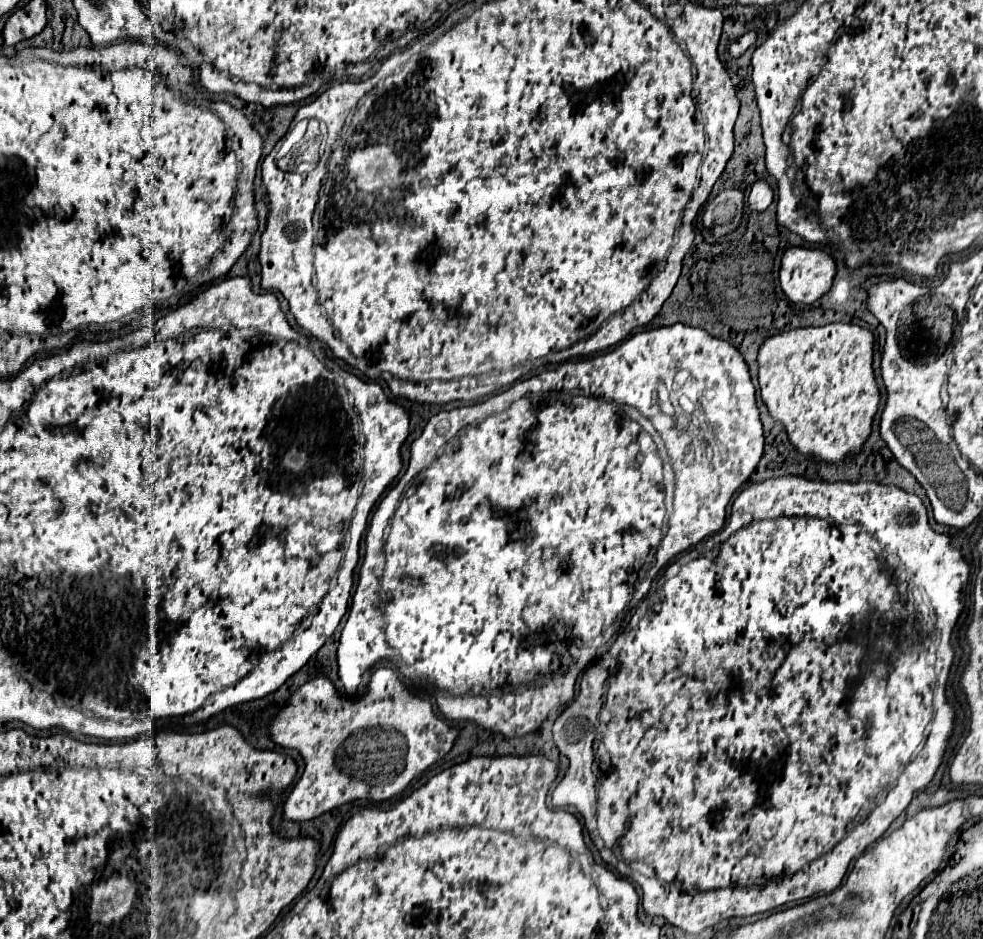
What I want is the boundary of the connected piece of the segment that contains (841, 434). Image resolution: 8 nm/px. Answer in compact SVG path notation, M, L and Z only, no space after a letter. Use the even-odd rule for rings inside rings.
M831 323L823 327L799 327L787 333L765 337L759 347L759 391L775 421L781 421L791 445L805 459L821 463L841 463L861 453L871 435L873 419L879 411L881 391L873 371L875 337L867 327L855 323Z

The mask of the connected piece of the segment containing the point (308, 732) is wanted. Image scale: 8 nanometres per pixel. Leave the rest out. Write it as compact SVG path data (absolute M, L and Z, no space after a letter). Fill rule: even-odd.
M388 666L375 668L367 685L367 693L361 699L341 699L327 677L317 677L305 683L289 697L287 705L279 711L269 727L269 733L277 745L297 749L305 759L305 771L283 805L285 817L293 821L309 821L335 805L367 799L371 791L373 801L387 801L399 795L431 763L449 753L457 737L455 731L449 731L445 721L439 721L431 709L431 703L408 688L397 671Z

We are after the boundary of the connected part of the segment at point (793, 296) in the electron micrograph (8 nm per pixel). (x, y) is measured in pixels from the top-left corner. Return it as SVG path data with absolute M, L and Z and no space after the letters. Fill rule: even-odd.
M787 247L781 257L779 281L793 303L813 303L831 289L835 259L821 249Z

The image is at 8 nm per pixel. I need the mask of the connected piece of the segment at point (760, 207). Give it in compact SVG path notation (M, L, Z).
M757 181L751 187L751 193L747 197L749 211L765 211L773 201L773 195L769 195L769 191L771 191L771 187L765 181Z

